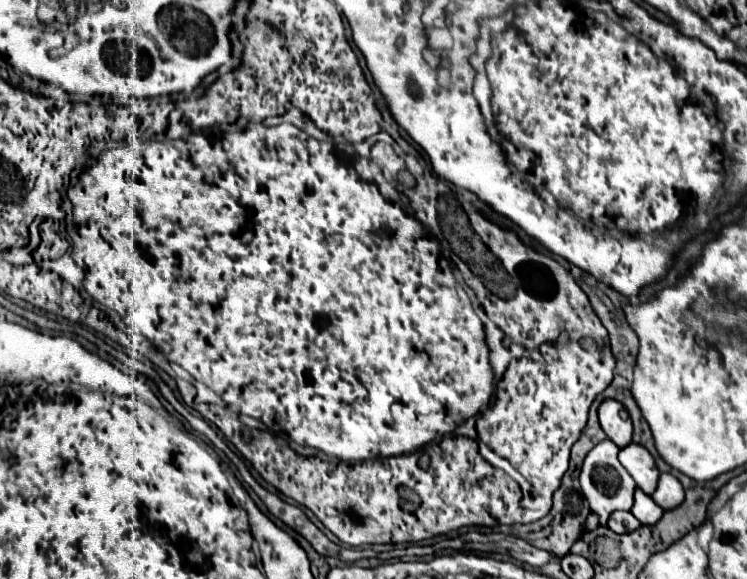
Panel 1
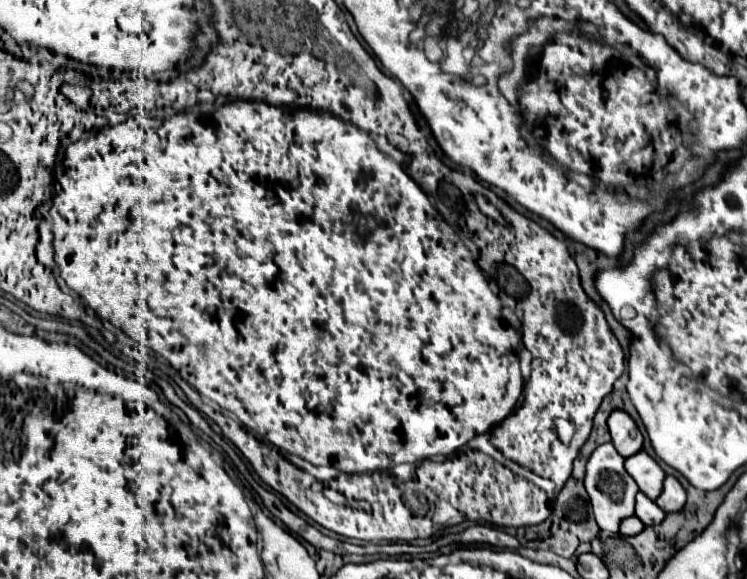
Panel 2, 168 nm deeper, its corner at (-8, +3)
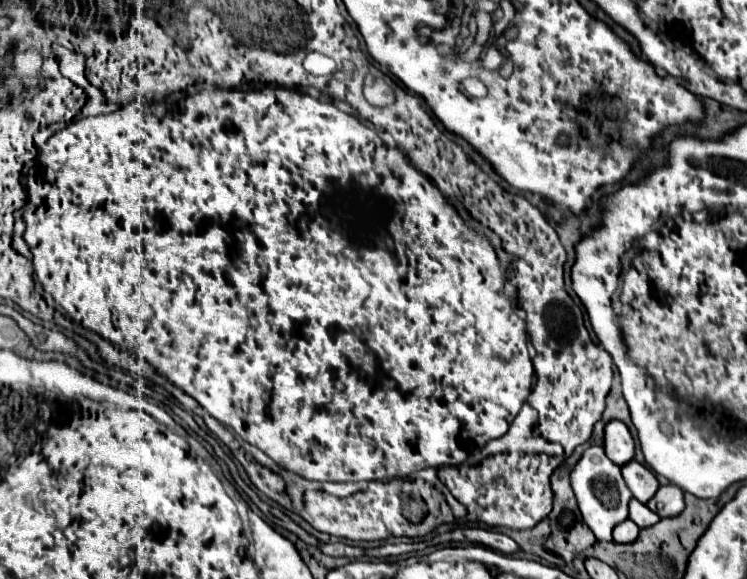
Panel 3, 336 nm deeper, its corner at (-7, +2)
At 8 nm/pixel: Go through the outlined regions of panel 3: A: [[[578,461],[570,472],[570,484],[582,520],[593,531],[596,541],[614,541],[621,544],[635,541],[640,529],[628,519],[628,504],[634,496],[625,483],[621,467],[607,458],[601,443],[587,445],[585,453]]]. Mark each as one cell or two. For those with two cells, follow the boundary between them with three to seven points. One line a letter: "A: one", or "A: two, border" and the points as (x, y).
A: two, border (627, 519), (623, 519), (611, 531), (612, 540)

